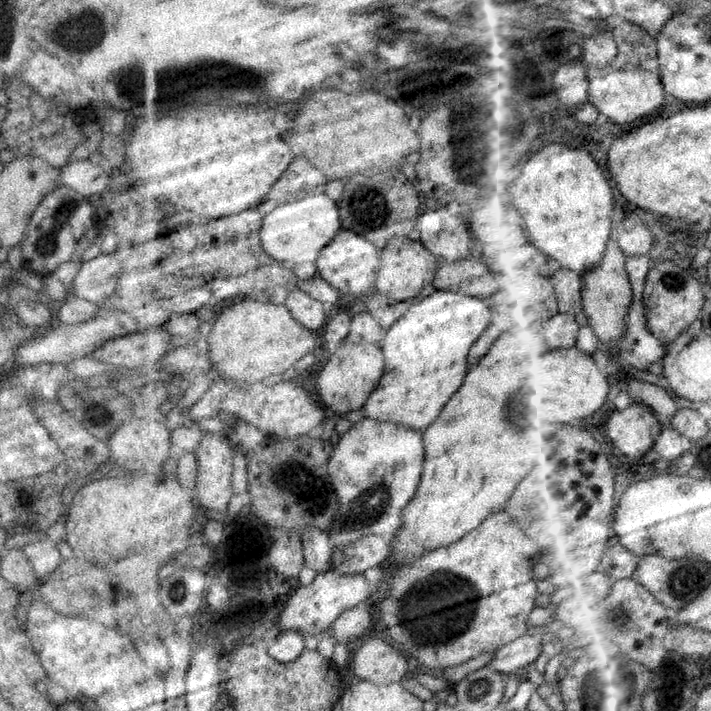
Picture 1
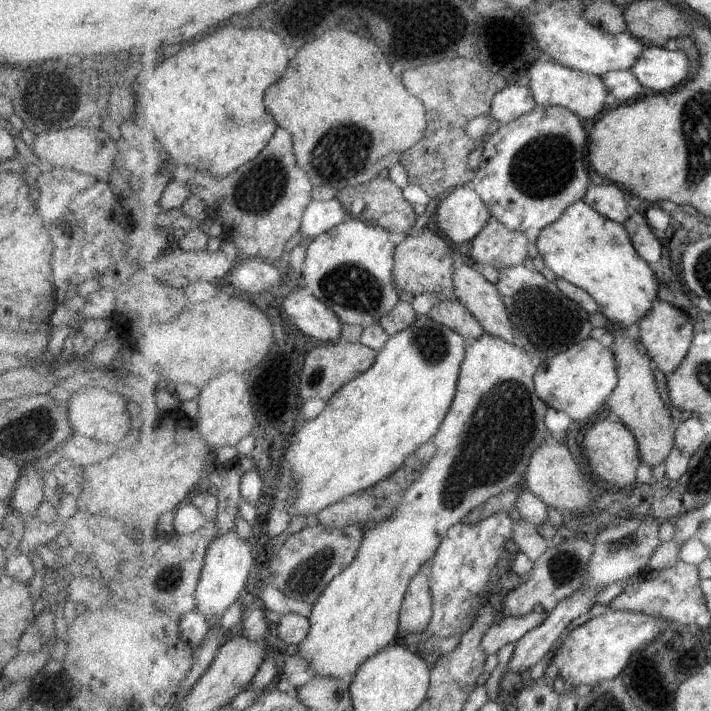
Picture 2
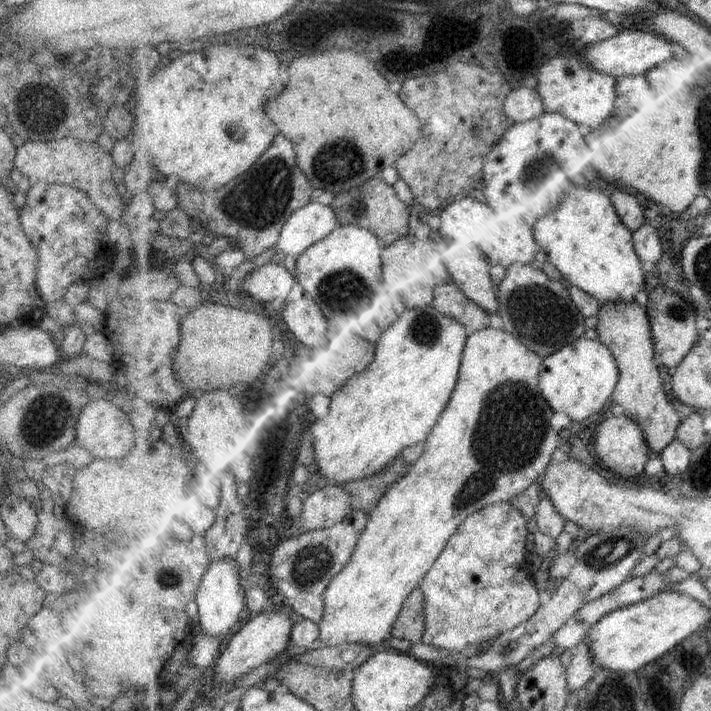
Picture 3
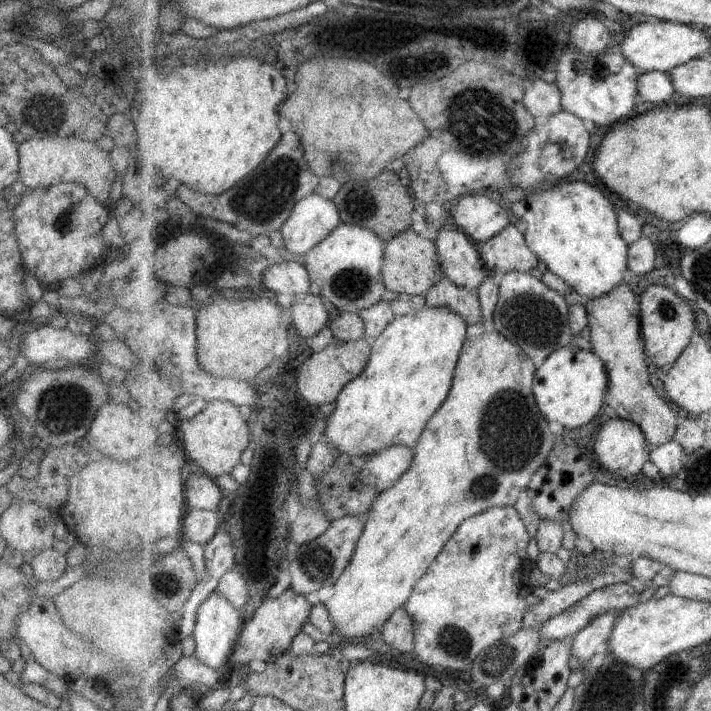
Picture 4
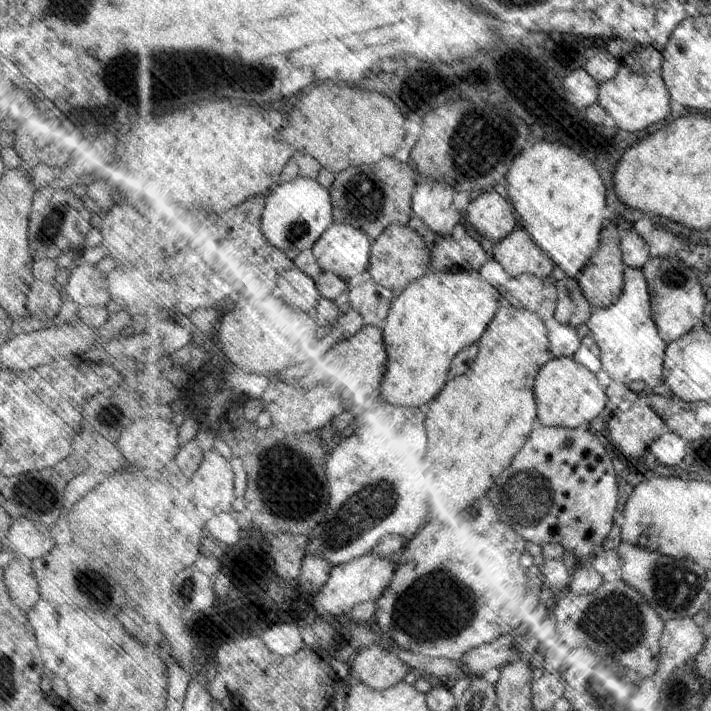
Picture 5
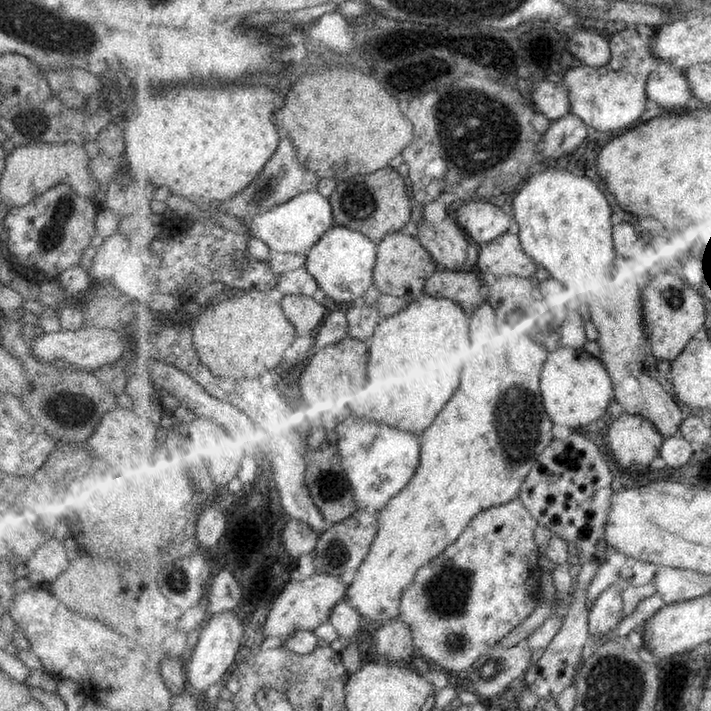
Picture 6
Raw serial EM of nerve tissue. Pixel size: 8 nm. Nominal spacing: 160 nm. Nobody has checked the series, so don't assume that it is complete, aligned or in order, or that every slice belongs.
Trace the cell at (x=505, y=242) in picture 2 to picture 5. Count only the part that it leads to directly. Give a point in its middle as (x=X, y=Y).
(x=519, y=253)

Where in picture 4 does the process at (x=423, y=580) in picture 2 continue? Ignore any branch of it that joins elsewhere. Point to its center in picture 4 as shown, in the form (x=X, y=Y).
(x=399, y=632)

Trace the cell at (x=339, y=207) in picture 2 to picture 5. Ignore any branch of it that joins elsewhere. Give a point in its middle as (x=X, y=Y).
(x=297, y=214)

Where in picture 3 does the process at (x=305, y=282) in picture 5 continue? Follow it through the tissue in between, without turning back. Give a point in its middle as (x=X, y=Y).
(x=305, y=318)

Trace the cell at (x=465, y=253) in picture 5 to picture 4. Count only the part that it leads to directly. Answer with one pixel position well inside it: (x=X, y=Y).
(x=445, y=294)

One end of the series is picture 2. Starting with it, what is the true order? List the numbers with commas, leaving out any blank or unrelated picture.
2, 3, 4, 6, 1, 5

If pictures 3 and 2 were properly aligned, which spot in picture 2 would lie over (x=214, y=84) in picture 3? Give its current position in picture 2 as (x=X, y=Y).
(x=219, y=79)

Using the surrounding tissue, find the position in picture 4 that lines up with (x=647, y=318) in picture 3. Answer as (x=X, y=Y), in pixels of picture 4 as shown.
(x=642, y=323)

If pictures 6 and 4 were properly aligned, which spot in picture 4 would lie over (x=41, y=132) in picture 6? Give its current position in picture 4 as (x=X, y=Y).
(x=46, y=130)

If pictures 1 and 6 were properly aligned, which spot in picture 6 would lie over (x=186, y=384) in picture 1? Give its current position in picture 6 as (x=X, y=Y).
(x=180, y=378)

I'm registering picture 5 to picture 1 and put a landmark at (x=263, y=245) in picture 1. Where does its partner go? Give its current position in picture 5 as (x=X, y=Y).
(x=258, y=233)

